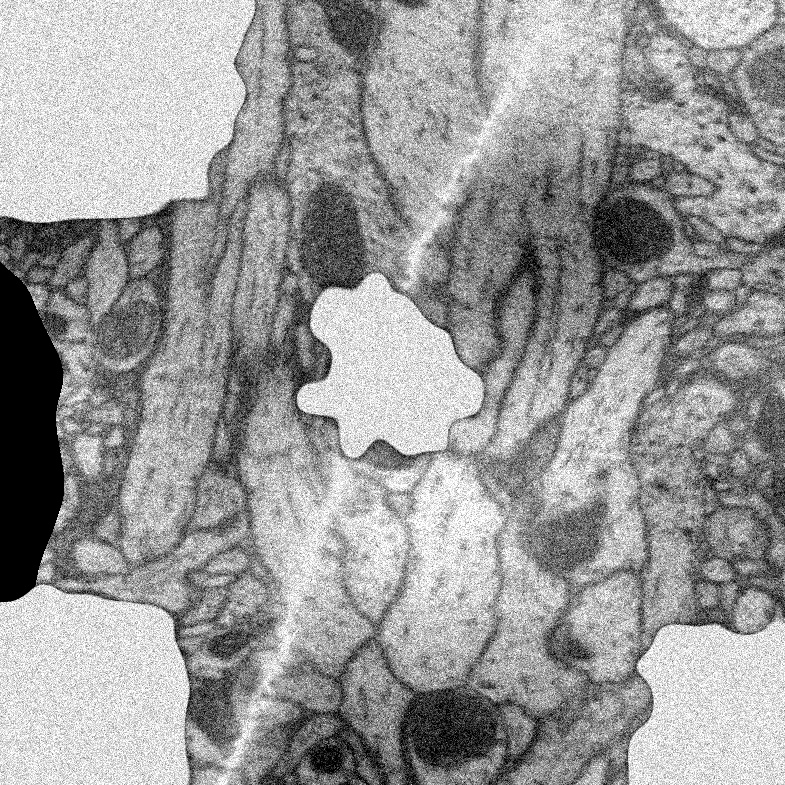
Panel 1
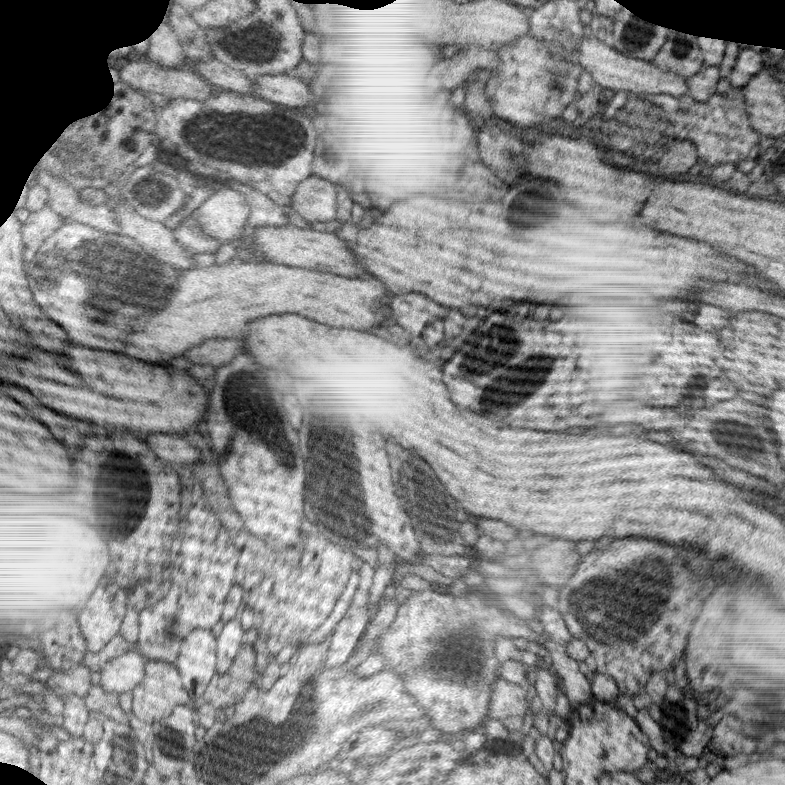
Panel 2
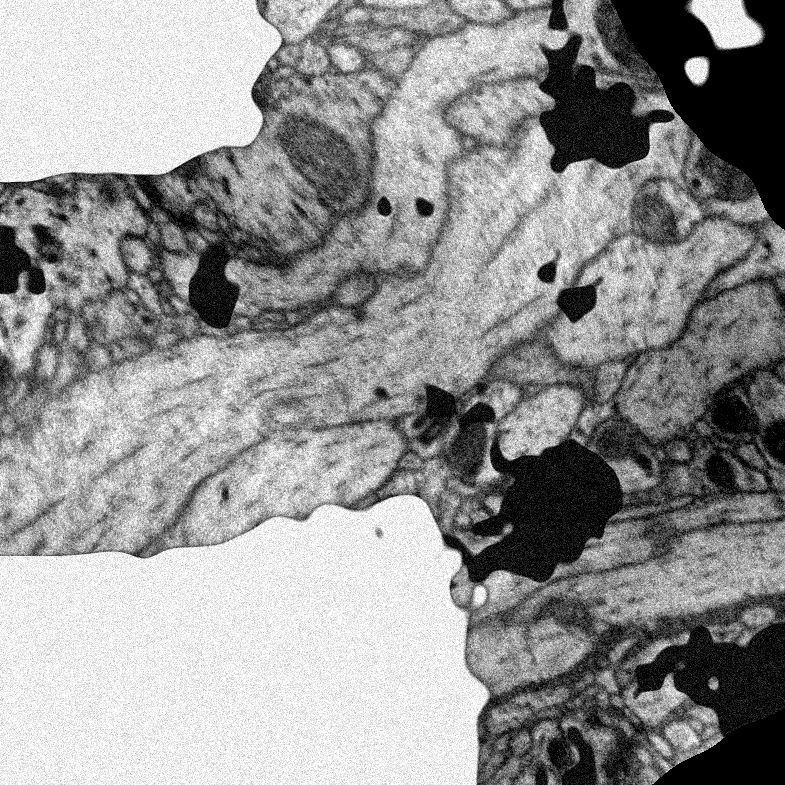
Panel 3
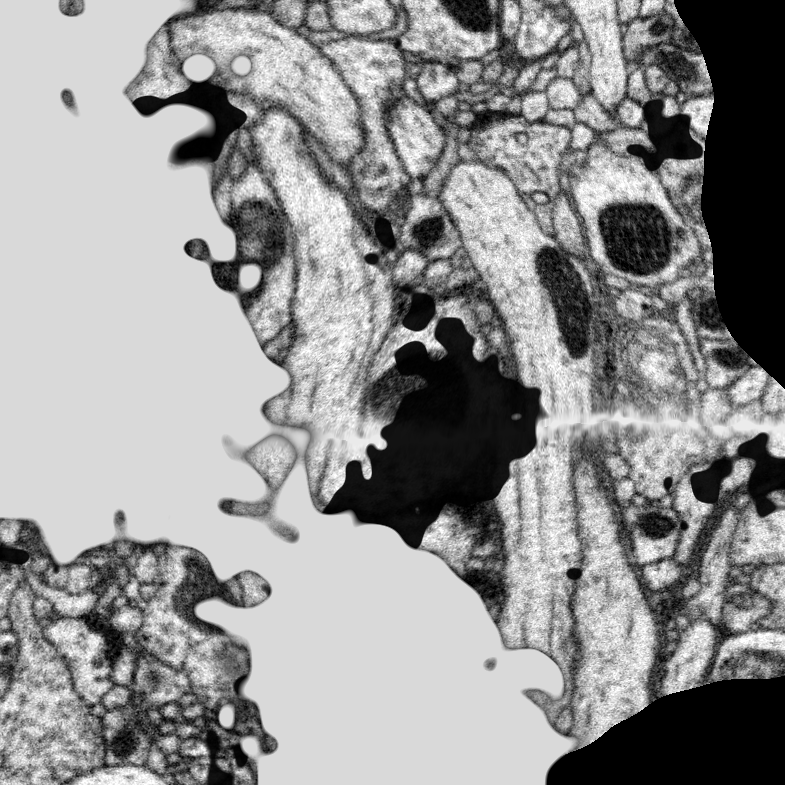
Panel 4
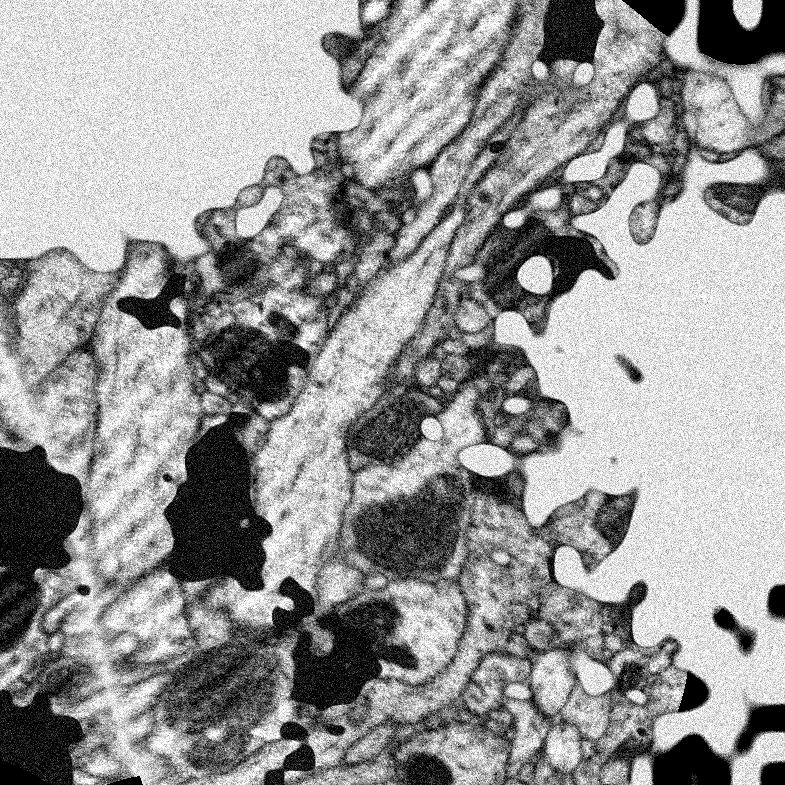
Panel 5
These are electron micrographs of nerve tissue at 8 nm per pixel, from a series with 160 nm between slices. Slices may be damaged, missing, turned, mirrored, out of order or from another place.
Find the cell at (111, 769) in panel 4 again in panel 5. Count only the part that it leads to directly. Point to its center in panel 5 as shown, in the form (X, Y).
(732, 112)

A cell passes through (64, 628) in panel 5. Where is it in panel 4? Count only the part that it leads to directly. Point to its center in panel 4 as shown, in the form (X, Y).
(358, 11)

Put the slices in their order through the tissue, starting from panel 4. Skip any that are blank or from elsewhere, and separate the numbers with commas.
4, 2, 5, 1, 3

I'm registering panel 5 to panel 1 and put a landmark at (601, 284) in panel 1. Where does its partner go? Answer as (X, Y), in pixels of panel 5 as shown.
(471, 312)

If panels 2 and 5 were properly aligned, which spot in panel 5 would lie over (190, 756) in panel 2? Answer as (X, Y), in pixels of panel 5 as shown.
(631, 662)

